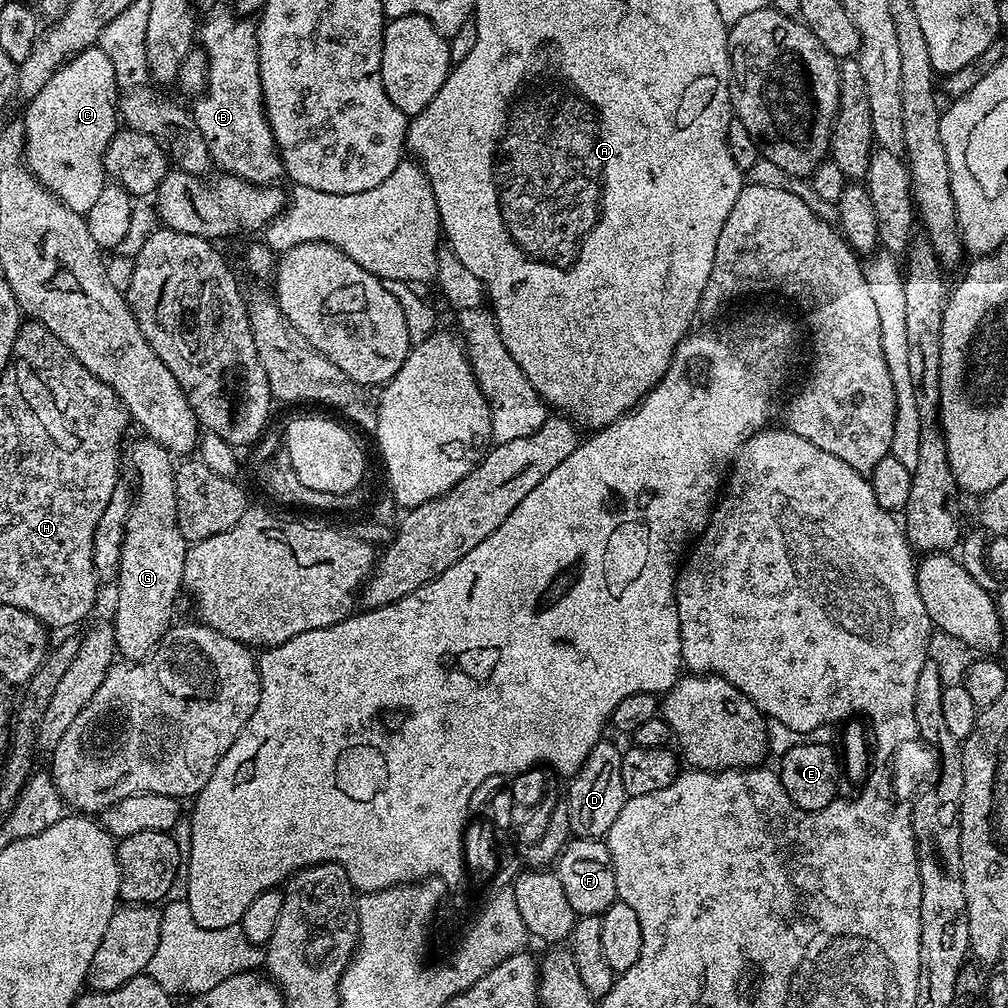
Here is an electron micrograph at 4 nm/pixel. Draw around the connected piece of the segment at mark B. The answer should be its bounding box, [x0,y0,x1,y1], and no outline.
[191,11,284,185]

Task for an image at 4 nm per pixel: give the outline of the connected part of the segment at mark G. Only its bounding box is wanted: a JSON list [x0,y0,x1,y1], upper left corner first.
[110,438,190,662]

